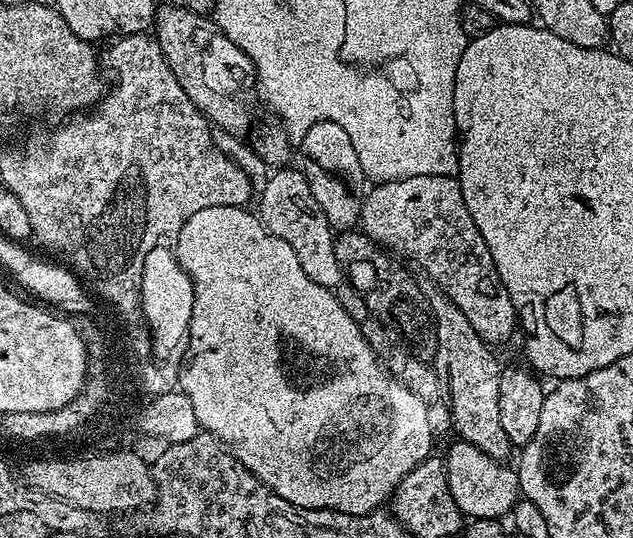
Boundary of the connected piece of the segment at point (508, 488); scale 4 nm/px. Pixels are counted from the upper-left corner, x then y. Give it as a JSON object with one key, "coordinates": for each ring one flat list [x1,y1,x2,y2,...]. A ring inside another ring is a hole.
{"coordinates":[[457,439,455,443,449,446,448,456,443,457,443,462,450,494,454,494,454,502,458,502,460,512,472,520,507,517,522,496,517,469,504,468,508,466,490,458,490,454,482,454,482,450,478,450,478,446,470,446,470,442]]}

